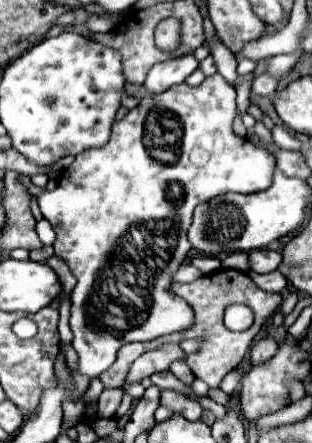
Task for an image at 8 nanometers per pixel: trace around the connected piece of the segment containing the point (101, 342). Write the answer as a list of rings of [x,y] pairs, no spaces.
[[[211,75],[205,77],[205,81],[199,87],[189,87],[185,83],[175,85],[155,97],[145,97],[141,99],[141,103],[131,109],[121,121],[115,121],[111,127],[111,139],[105,147],[101,149],[87,149],[83,153],[79,153],[75,157],[75,161],[71,163],[71,167],[67,167],[59,177],[57,177],[57,187],[53,191],[45,191],[34,185],[31,177],[22,175],[21,182],[27,187],[31,195],[37,197],[39,209],[43,213],[43,217],[51,223],[53,231],[57,233],[57,239],[53,243],[55,255],[61,257],[65,263],[69,263],[71,273],[77,279],[77,285],[71,291],[71,331],[73,331],[73,349],[79,355],[79,373],[71,373],[71,379],[75,383],[75,393],[85,393],[89,387],[89,381],[97,375],[101,375],[105,369],[109,369],[115,361],[115,355],[119,351],[121,345],[131,343],[131,341],[149,341],[149,339],[157,339],[161,335],[169,335],[175,331],[185,331],[187,327],[193,327],[195,317],[193,311],[189,307],[189,303],[185,299],[179,299],[173,291],[171,291],[171,283],[173,283],[173,273],[185,263],[187,253],[189,253],[189,241],[187,241],[187,229],[191,225],[191,215],[193,209],[199,203],[209,201],[211,197],[235,191],[235,193],[255,193],[255,191],[263,191],[271,185],[271,175],[273,175],[273,157],[259,145],[251,143],[249,139],[237,137],[231,129],[233,117],[235,117],[235,89],[219,75]]]

